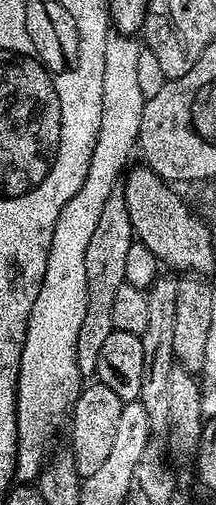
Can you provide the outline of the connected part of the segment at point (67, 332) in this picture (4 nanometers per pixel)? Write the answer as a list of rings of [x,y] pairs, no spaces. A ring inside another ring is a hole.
[[[112,38],[106,46],[106,66],[102,74],[102,126],[98,130],[98,138],[94,142],[94,150],[90,158],[90,166],[86,170],[86,178],[82,186],[66,206],[62,206],[62,214],[58,214],[58,222],[54,226],[54,238],[50,242],[46,274],[42,282],[42,290],[38,290],[38,298],[34,298],[32,312],[28,315],[28,329],[24,339],[24,349],[20,359],[20,373],[16,387],[16,471],[21,481],[32,482],[37,479],[46,464],[49,455],[48,443],[52,440],[52,431],[60,424],[60,419],[69,415],[70,409],[82,387],[82,377],[76,365],[76,343],[78,330],[82,330],[82,318],[86,318],[86,246],[94,235],[94,225],[102,215],[102,206],[106,206],[109,197],[117,189],[118,181],[125,171],[124,159],[133,151],[137,151],[140,143],[140,127],[142,126],[142,110],[145,98],[138,86],[138,56],[142,44],[136,38]]]

